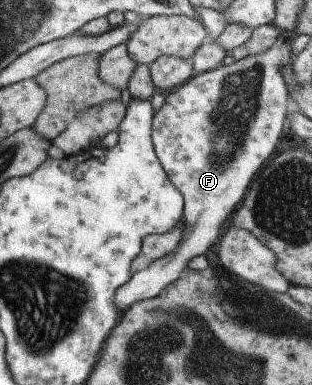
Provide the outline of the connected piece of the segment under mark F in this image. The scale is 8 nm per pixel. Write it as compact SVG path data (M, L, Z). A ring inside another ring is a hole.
M280 35L270 50L236 61L230 66L222 65L217 70L202 72L179 89L166 94L165 103L156 112L153 121L153 142L164 170L184 196L186 234L174 254L152 261L147 268L133 274L124 286L116 290L116 306L120 312L126 314L134 304L161 295L184 276L188 264L194 258L204 257L206 252L210 252L244 201L257 175L274 157L286 116L288 88L284 82L284 66L292 64L294 60L291 50L292 39Z

